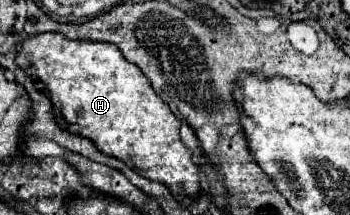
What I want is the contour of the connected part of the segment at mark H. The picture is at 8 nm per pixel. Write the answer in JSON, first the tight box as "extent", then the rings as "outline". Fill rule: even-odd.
{"extent":[17,33,199,195],"outline":[[[41,33],[35,37],[25,37],[21,51],[17,55],[17,65],[31,77],[45,83],[49,97],[55,105],[57,119],[71,125],[69,131],[83,135],[101,149],[105,155],[113,155],[125,161],[131,169],[139,171],[147,179],[167,185],[171,195],[189,195],[199,193],[199,169],[191,161],[191,151],[179,139],[179,119],[171,109],[157,97],[149,79],[141,69],[129,63],[121,51],[111,43],[91,43],[91,41],[73,41],[61,33]]]}

